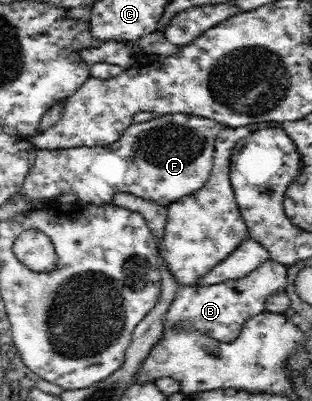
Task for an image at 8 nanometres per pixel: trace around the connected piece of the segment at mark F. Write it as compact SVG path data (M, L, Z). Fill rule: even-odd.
M186 113L158 115L140 124L132 123L120 137L120 140L108 146L94 148L79 147L58 150L37 150L34 166L26 176L20 190L28 200L39 200L45 203L62 193L76 195L85 204L113 204L118 192L135 194L156 204L168 207L188 194L194 194L210 179L215 156L215 140L224 126L210 118L198 117Z

